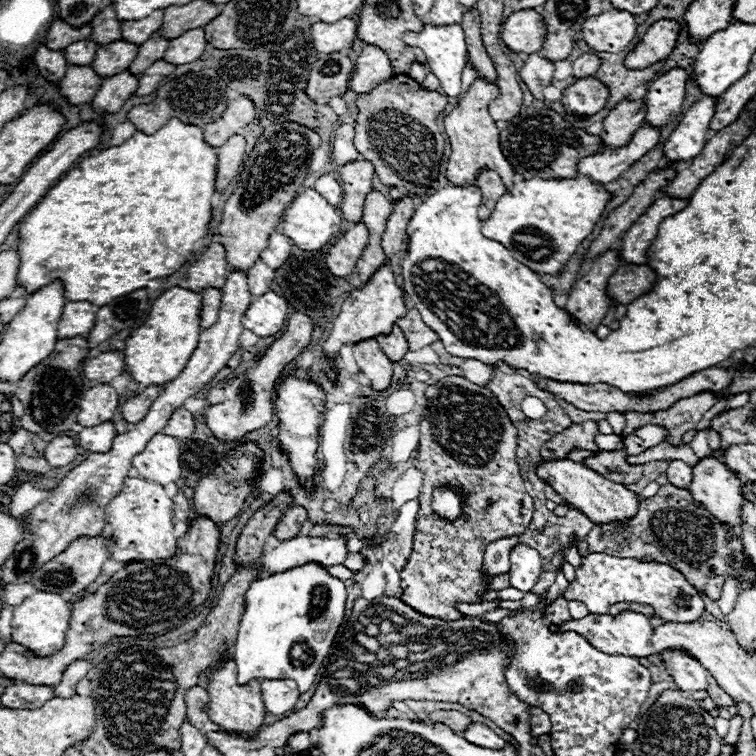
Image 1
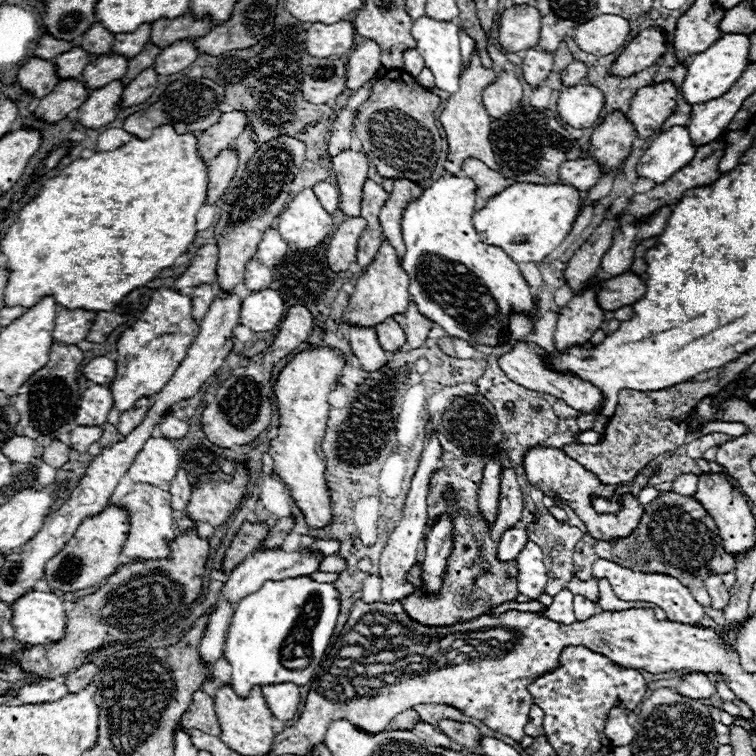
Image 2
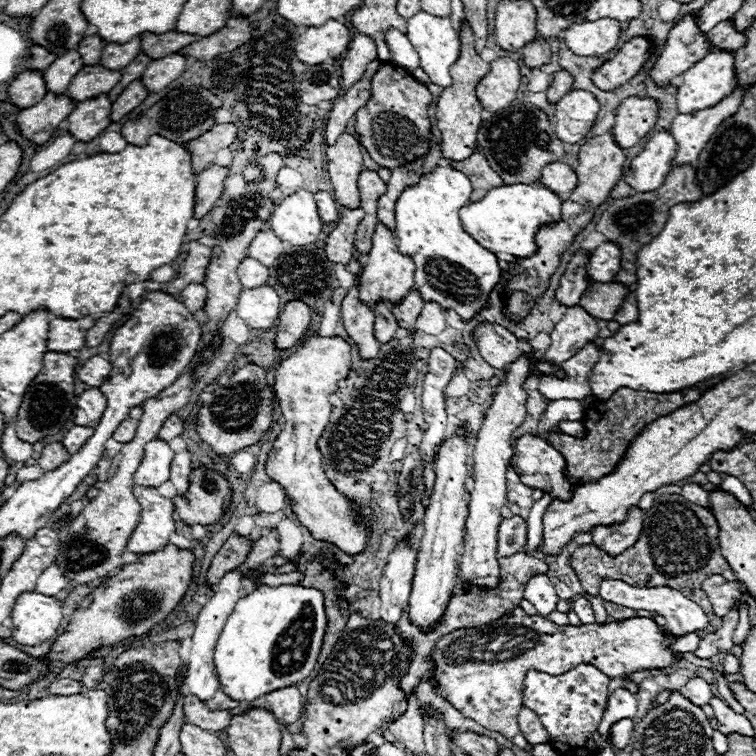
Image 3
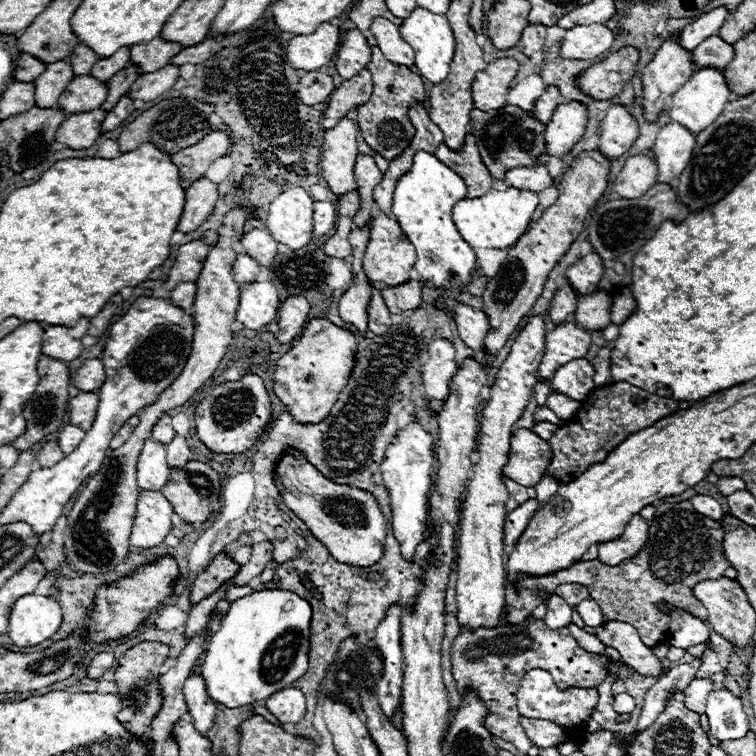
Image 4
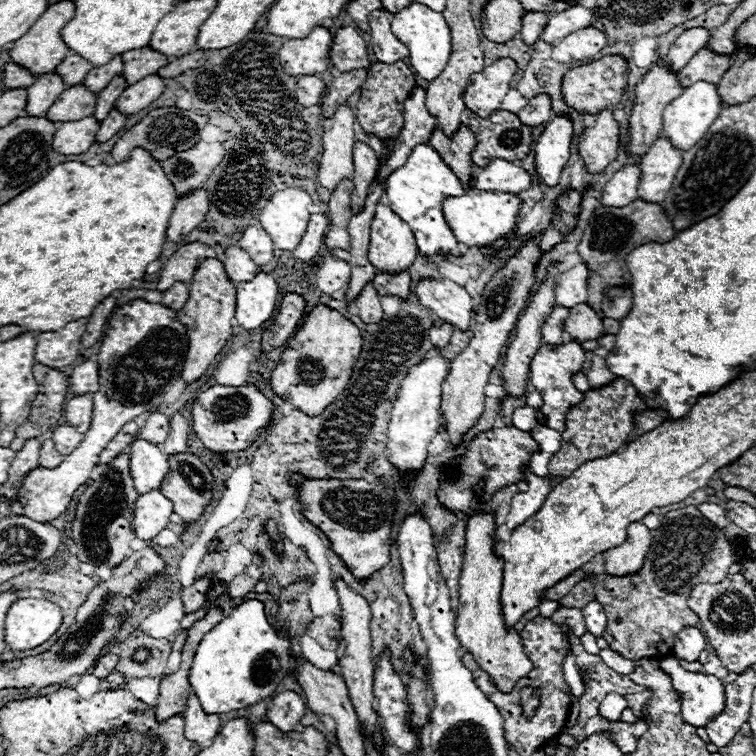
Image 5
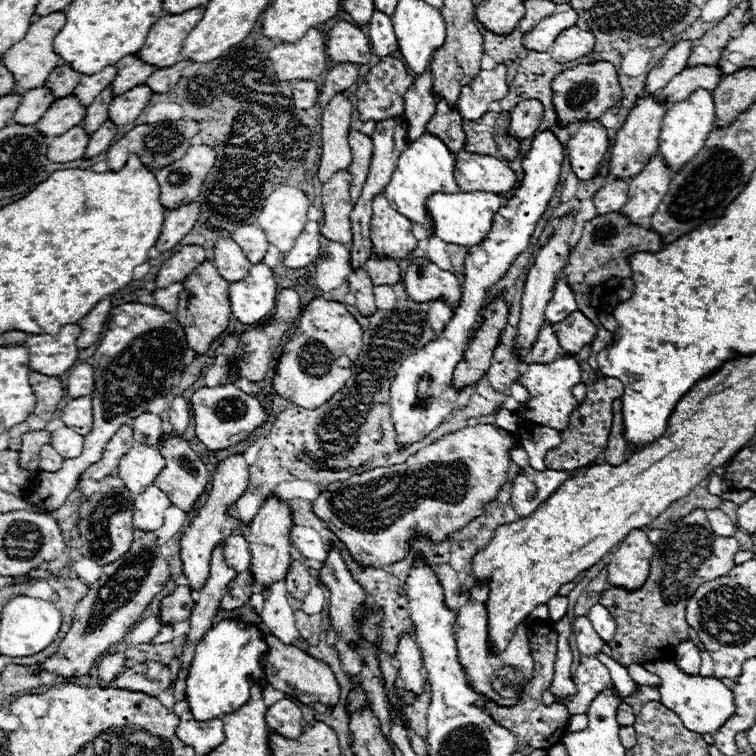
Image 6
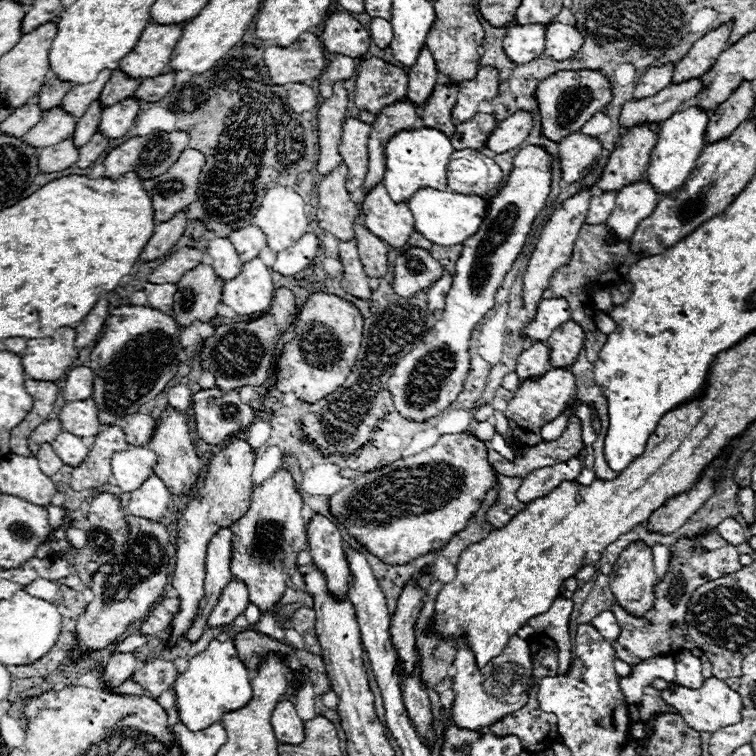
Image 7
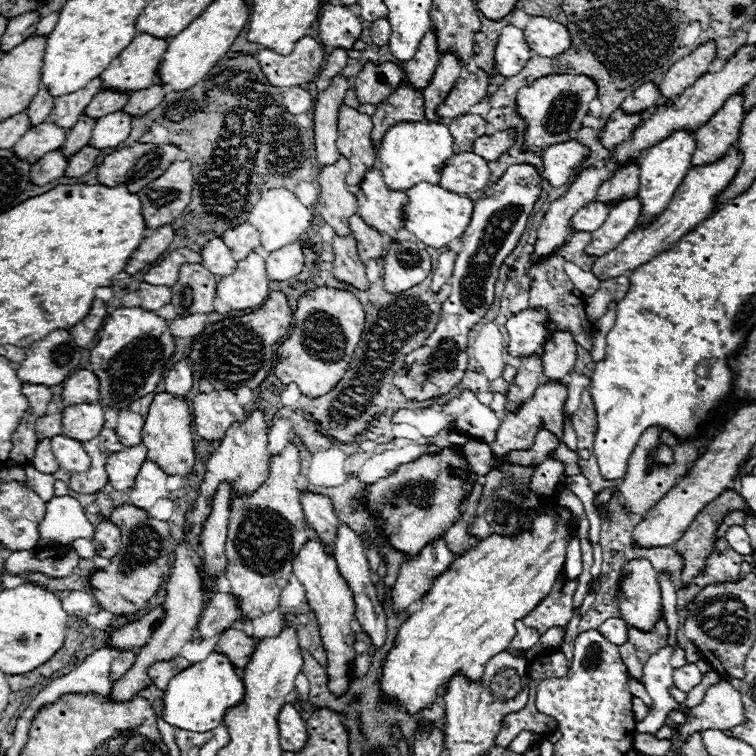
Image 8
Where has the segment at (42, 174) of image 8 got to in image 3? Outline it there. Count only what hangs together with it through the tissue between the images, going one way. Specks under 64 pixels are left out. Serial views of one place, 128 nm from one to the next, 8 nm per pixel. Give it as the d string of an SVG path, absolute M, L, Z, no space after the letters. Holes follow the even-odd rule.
M106 94L80 102L68 116L68 134L72 134L78 142L94 140L106 126L110 126L110 100Z

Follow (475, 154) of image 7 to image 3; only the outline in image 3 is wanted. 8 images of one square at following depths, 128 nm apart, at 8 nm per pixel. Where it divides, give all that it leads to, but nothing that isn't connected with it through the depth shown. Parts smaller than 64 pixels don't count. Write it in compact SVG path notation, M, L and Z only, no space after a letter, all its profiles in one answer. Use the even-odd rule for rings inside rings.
M552 162L542 168L540 174L540 186L550 188L556 194L568 194L576 186L576 174L570 166L562 162Z

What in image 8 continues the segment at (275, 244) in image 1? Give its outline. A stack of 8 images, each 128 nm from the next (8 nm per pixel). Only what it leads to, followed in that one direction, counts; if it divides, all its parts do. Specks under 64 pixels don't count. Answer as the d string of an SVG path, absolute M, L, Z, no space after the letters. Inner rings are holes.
M248 222L244 224L238 224L230 230L226 230L222 236L224 244L232 250L232 256L236 260L240 258L246 258L250 252L254 252L258 246L260 246L260 234L254 226L250 226Z

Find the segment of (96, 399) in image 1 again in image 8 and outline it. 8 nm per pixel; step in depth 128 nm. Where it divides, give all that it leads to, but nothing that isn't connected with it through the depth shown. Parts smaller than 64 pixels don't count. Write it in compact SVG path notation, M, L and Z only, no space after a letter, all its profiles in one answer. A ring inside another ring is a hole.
M74 404L62 410L64 436L76 438L78 442L90 440L100 434L104 426L104 410L100 404Z

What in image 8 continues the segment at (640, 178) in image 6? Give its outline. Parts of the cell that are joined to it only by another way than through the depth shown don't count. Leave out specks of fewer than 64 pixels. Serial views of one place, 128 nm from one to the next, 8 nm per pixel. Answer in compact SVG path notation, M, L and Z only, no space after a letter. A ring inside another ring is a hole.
M638 198L622 200L612 206L608 214L608 222L600 226L600 230L592 232L592 242L586 246L588 256L602 256L614 250L636 226L640 216L640 202Z

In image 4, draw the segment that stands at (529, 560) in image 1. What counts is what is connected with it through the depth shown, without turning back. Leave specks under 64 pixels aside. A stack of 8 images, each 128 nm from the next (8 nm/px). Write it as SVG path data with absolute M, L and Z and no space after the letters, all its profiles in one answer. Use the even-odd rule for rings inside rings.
M544 474L542 480L540 480L534 488L536 488L536 494L538 494L538 496L536 496L538 502L544 504L544 502L548 502L548 498L550 498L552 494L556 494L556 490L558 490L558 480L552 478L552 476L548 476L548 474ZM552 596L548 602L548 612L544 616L544 622L546 626L552 626L552 628L566 628L570 622L572 622L572 606L566 604L560 596Z

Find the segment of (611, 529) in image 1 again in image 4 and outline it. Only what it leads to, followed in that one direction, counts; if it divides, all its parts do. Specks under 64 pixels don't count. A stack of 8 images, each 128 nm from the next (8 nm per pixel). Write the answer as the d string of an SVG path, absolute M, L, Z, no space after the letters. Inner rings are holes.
M688 500L680 504L662 502L658 508L658 516L652 520L652 524L654 526L648 532L648 542L638 552L638 556L618 566L606 566L598 560L590 560L590 562L576 562L574 566L566 570L560 570L556 574L542 576L542 578L522 576L520 578L522 588L518 594L514 592L510 584L506 584L508 622L516 624L516 622L528 620L532 616L532 610L538 604L544 604L552 596L556 586L564 582L584 584L590 590L590 598L594 598L598 606L602 608L606 616L604 622L616 620L616 622L626 622L626 624L636 626L642 642L650 648L666 640L662 636L670 632L668 630L670 616L660 614L660 610L656 608L658 600L664 600L674 608L682 608L690 612L692 616L706 620L708 612L700 602L696 602L696 598L692 596L692 590L694 590L694 584L702 580L716 580L724 576L724 570L728 568L728 560L722 550L724 526L712 518L704 518L700 512L694 510L694 506Z

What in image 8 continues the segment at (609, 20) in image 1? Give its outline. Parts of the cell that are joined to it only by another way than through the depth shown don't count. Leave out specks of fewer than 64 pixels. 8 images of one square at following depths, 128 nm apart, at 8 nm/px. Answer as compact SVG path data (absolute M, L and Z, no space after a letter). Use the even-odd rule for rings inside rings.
M532 16L524 28L524 36L528 38L528 46L532 46L532 52L544 58L552 58L570 46L566 26L544 16Z

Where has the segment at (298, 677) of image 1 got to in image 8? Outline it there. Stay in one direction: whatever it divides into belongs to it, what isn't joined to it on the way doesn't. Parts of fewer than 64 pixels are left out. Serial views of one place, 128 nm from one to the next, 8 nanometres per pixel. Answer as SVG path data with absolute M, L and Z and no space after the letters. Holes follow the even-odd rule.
M210 654L206 660L192 664L190 668L176 674L164 690L164 712L162 718L188 732L208 732L224 722L224 712L236 706L244 698L244 684L234 674L234 666L222 654Z

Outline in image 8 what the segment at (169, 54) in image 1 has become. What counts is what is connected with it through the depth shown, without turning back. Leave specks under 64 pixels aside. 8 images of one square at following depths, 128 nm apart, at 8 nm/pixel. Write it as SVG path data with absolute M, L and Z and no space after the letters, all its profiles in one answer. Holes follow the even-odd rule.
M122 110L96 120L94 130L92 130L92 138L88 144L96 146L100 150L102 148L116 148L120 142L124 142L128 138L130 122L132 122L132 118L128 114L124 114Z

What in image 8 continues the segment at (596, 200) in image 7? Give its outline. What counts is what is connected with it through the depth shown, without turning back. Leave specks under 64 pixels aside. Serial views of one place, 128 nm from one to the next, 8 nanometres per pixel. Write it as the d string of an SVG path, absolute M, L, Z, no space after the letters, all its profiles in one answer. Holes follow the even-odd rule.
M592 202L588 206L584 206L582 210L578 210L572 218L570 218L570 226L574 232L594 232L598 230L606 216L608 216L608 206L602 202Z

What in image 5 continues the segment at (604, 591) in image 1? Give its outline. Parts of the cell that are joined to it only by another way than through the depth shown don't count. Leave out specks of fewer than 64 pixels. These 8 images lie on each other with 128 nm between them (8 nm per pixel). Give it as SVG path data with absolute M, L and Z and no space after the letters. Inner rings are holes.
M684 628L674 638L674 656L678 660L696 662L704 648L706 648L706 636L698 628Z

